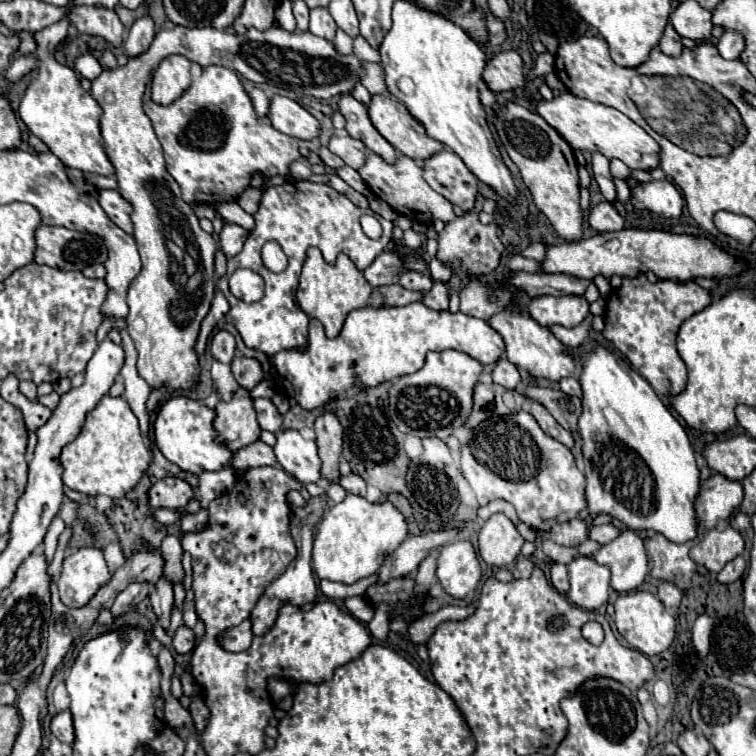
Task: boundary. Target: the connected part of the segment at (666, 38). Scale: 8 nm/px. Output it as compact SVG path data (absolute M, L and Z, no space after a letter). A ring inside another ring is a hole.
M670 22L664 30L664 36L662 36L658 46L666 56L678 56L682 52L682 36L678 36L678 32L674 30L674 26Z

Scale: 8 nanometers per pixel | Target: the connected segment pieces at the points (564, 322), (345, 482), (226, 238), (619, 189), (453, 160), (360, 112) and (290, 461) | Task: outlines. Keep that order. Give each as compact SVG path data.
M566 294L566 296L540 296L534 298L528 306L530 316L544 324L560 324L564 328L574 328L588 316L588 302L584 296Z
M350 472L348 476L342 476L340 478L340 486L346 492L350 492L350 494L358 494L358 496L366 494L366 482L364 482L364 478L358 476L358 474L354 474L354 472Z
M224 224L222 232L220 232L220 248L222 252L226 254L226 258L238 254L246 242L246 236L250 232L242 226L236 226L236 224Z
M616 178L614 184L616 184L616 200L622 202L622 206L628 204L628 200L630 200L630 186L626 184L626 180L618 180Z
M440 150L434 156L430 156L428 160L424 160L424 180L438 194L442 194L452 204L458 204L462 210L470 210L474 206L474 200L476 200L476 194L478 194L478 178L466 168L466 164L462 162L462 158L456 152Z
M342 94L338 100L338 112L346 118L346 130L352 138L362 140L372 152L382 156L386 162L392 164L396 160L394 146L374 128L374 124L370 124L368 108L360 100L356 100L352 94Z
M282 430L276 434L274 454L278 464L294 474L302 484L320 480L320 456L314 440L302 438L298 430Z

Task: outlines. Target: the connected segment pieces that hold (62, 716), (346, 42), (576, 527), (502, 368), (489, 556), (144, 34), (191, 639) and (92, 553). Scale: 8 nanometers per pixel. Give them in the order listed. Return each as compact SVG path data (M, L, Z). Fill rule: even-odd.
M68 710L58 712L58 714L52 718L52 722L50 722L50 730L52 730L52 734L54 734L60 742L72 744L72 740L74 740L74 728L72 728L72 716L70 716L70 712L68 712Z
M338 30L338 32L336 32L336 38L334 38L334 46L338 48L338 52L350 54L350 52L352 52L352 38L350 38L346 32Z
M570 520L564 524L556 524L550 530L550 538L564 546L578 546L588 538L586 534L586 522L582 520Z
M500 358L492 370L492 380L508 390L514 390L520 382L520 374L512 362L508 362L506 358Z
M494 514L478 534L480 556L490 566L512 566L526 540L518 534L512 520L504 514Z
M148 14L142 16L142 18L138 18L138 20L132 24L132 28L128 30L128 38L124 40L126 54L128 54L128 56L136 56L136 54L144 52L144 50L152 44L154 34L156 34L156 30L154 30L154 20L152 20Z
M180 626L174 634L174 650L178 654L188 654L192 652L196 646L196 636L188 626Z
M80 548L64 558L62 572L58 578L60 600L70 608L86 606L98 586L110 578L106 560L96 548Z

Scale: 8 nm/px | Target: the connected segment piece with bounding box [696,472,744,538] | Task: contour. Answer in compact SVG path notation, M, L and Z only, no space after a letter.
M714 472L702 486L700 496L696 500L696 512L700 518L700 538L704 530L714 528L718 520L728 520L732 512L740 506L744 498L742 484L738 480L730 480L718 472Z

